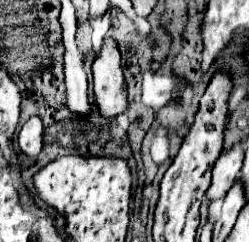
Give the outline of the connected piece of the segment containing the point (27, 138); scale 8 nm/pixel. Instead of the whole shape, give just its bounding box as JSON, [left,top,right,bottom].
[19,117,43,157]

